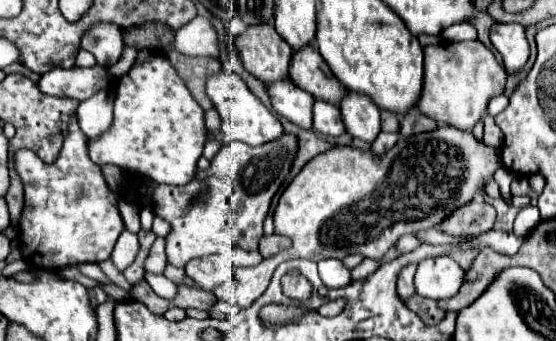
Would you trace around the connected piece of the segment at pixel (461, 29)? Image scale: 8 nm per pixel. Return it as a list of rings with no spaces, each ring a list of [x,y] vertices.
[[[455,24],[443,30],[441,34],[449,42],[461,42],[461,40],[477,40],[477,30],[471,24]]]

